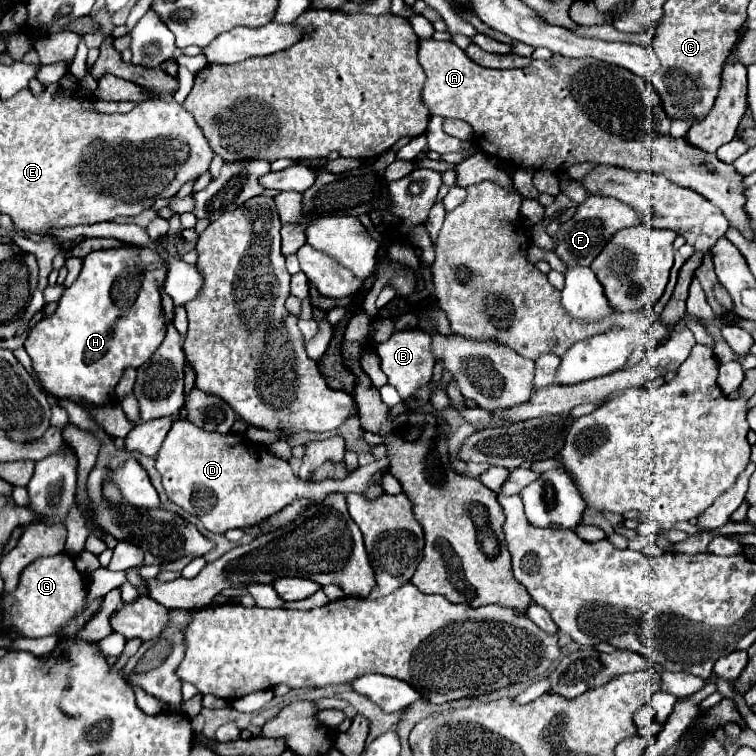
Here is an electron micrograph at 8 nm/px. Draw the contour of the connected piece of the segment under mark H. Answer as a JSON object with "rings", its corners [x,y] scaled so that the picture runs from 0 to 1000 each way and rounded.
{"rings":[[[239,310],[216,312],[202,325],[165,323],[160,328],[128,331],[110,341],[110,357],[104,368],[91,378],[70,418],[54,423],[33,452],[33,463],[41,471],[44,487],[60,513],[73,526],[91,526],[97,532],[115,532],[120,537],[142,534],[152,529],[152,511],[168,487],[184,487],[210,460],[218,447],[218,418],[213,405],[213,381],[221,370],[221,347],[213,331],[226,341],[237,341]]]}

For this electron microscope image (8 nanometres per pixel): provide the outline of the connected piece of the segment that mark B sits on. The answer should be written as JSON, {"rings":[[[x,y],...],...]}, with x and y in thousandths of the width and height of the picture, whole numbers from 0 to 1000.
{"rings":[[[554,434],[522,439],[512,452],[496,458],[496,466],[504,474],[504,487],[512,495],[515,508],[525,513],[525,519],[530,521],[533,529],[541,526],[552,513],[570,505],[573,484],[575,484],[575,474],[570,468],[570,447],[567,447],[567,442],[557,439]]]}

